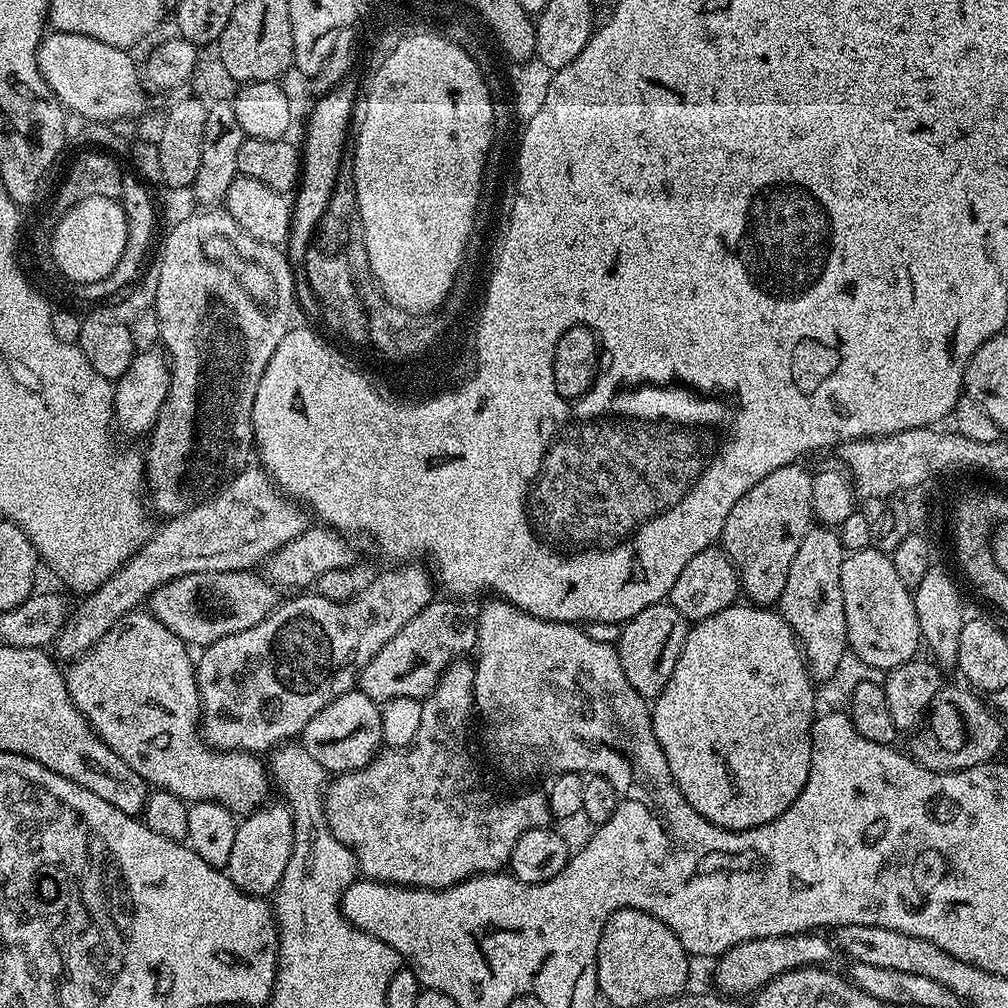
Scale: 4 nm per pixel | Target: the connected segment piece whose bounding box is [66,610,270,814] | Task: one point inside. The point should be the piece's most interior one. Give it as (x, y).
(136, 686)

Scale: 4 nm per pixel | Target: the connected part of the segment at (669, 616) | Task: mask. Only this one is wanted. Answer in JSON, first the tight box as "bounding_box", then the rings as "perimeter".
{"bounding_box":[618,602,690,702],"perimeter":[[[661,602],[646,606],[634,618],[623,621],[618,641],[618,651],[626,680],[645,700],[652,702],[666,686],[674,666],[682,654],[682,646],[688,637],[690,624],[673,604]]]}

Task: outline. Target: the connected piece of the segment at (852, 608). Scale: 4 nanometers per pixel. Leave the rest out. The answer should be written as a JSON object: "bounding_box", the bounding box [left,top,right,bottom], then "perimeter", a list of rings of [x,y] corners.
{"bounding_box":[842,548,922,668],"perimeter":[[[876,548],[847,553],[842,562],[842,598],[846,606],[848,646],[862,662],[875,668],[902,666],[922,648],[916,601],[910,588],[898,578],[891,555]]]}

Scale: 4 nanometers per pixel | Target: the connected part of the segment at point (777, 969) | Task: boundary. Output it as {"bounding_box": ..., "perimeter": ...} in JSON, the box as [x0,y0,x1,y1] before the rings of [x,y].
{"bounding_box":[715,930,834,994],"perimeter":[[[820,930],[795,932],[789,936],[771,936],[770,938],[754,938],[743,940],[730,950],[726,950],[715,961],[716,984],[715,987],[724,994],[740,994],[748,992],[755,994],[769,984],[775,976],[794,968],[808,968],[811,966],[824,966],[834,952],[834,944],[827,940],[825,933]]]}

